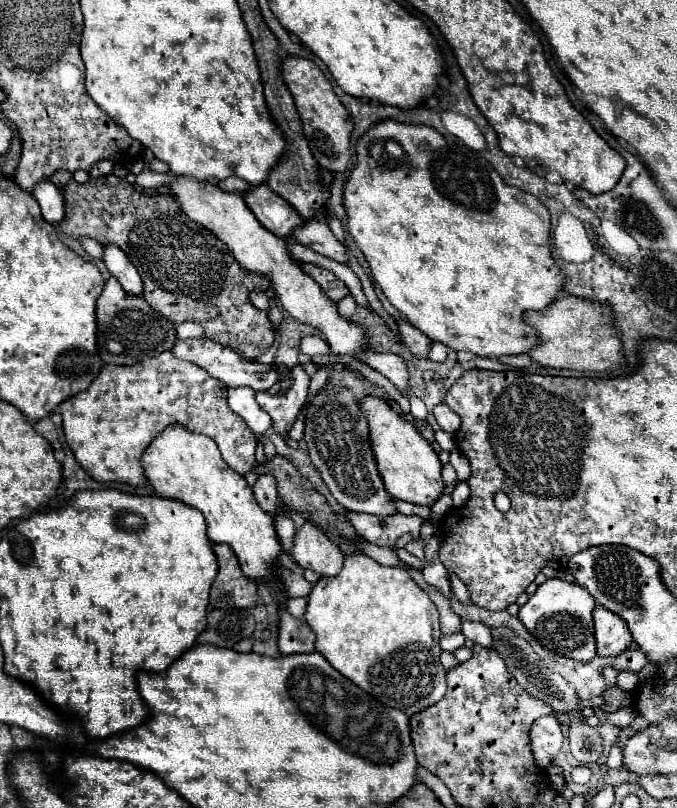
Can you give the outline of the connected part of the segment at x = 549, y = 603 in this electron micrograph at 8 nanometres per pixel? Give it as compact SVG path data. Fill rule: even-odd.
M560 578L546 580L538 590L528 598L524 606L520 606L520 620L530 630L530 634L548 650L568 656L572 660L590 662L596 656L596 640L594 640L594 620L592 610L596 602L582 590L578 584L568 584Z

